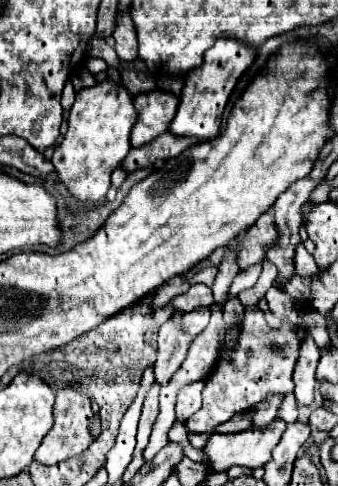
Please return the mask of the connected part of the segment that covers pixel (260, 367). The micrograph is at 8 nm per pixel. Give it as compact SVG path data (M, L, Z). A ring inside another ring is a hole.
M246 308L234 348L224 350L218 358L214 372L204 380L202 408L186 420L186 430L192 434L212 432L218 424L230 420L238 412L252 410L268 394L292 394L292 372L298 360L300 344L308 336L306 328L294 326L286 316L278 328L264 324L264 312L260 308ZM302 332L302 338L300 338Z

